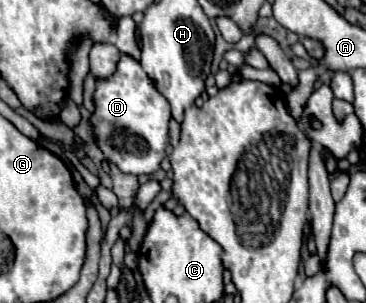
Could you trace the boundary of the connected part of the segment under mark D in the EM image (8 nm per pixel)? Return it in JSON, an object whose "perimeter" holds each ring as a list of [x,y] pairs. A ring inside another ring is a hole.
{"perimeter":[[[121,53],[113,75],[95,79],[95,111],[89,117],[93,137],[105,159],[123,173],[149,175],[159,169],[167,147],[167,123],[171,119],[169,101],[157,89],[157,83],[145,73],[141,63]]]}

